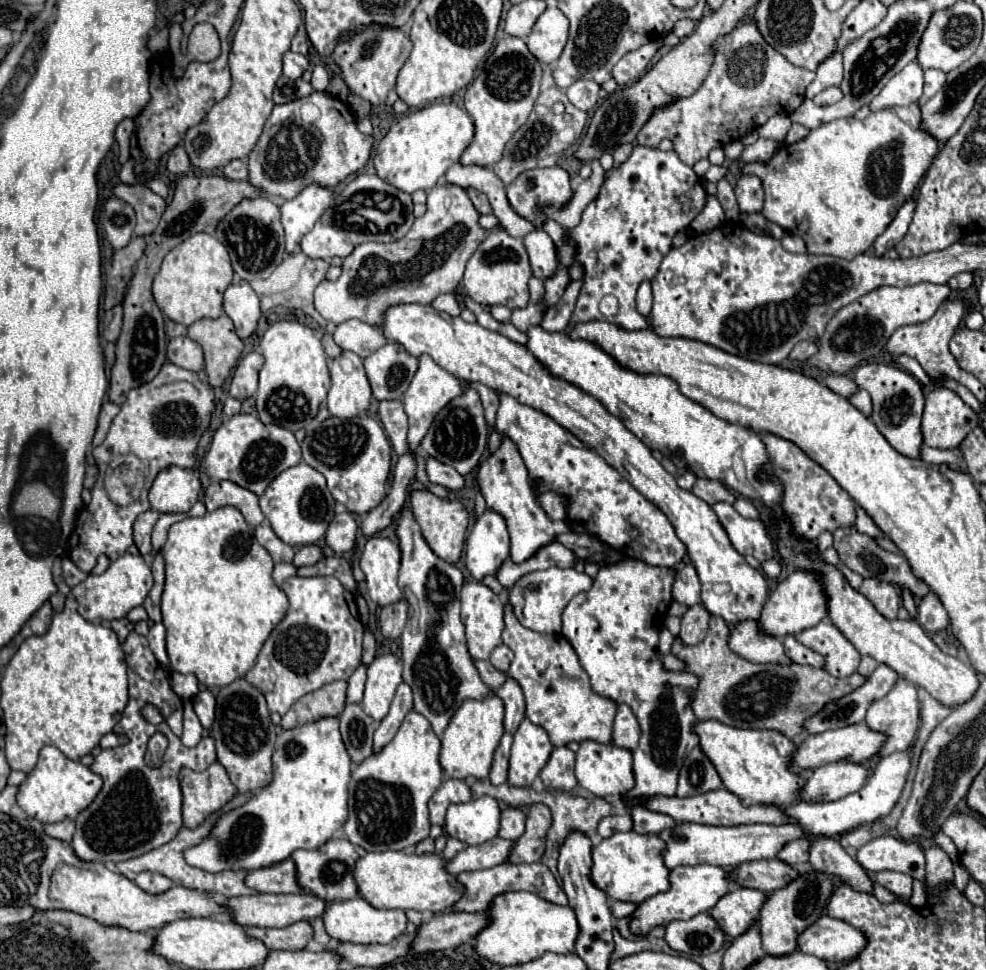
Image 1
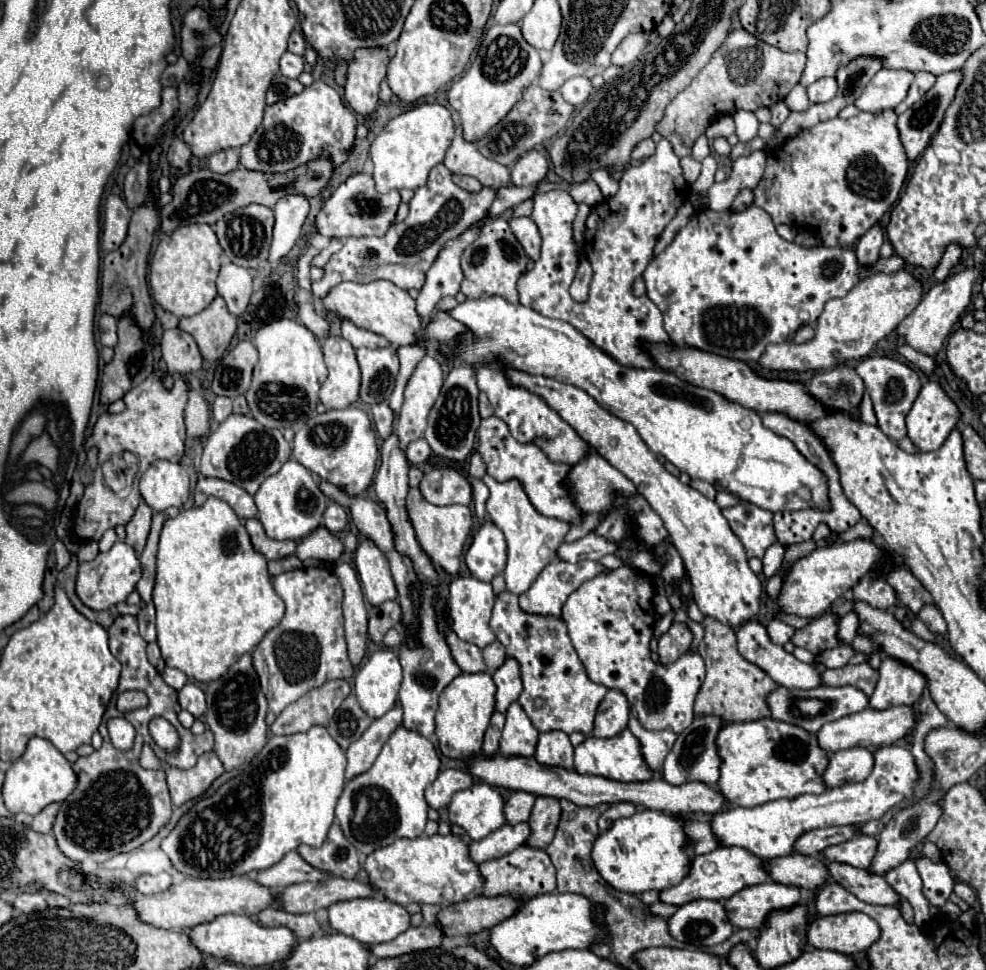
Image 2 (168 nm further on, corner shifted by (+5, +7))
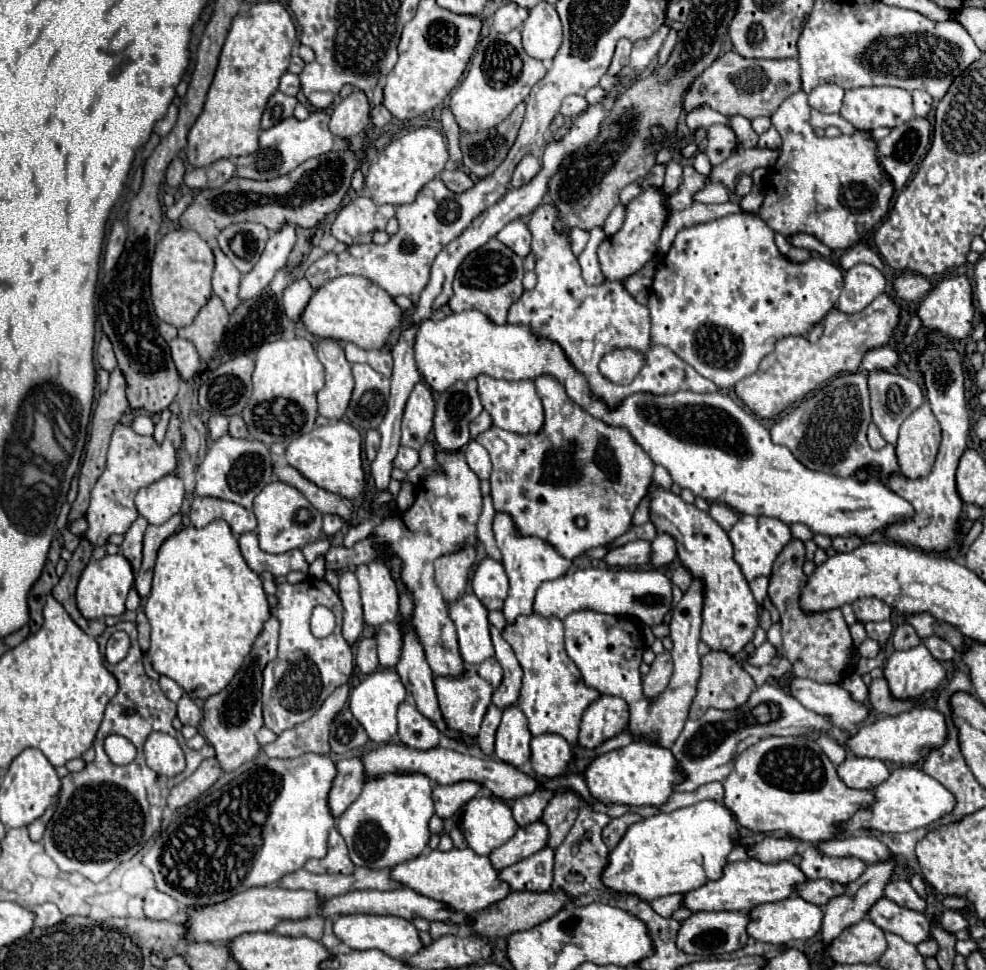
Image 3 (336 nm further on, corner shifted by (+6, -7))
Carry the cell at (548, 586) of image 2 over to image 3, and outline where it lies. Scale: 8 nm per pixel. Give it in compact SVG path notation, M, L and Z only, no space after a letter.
M582 568L576 572L568 572L556 580L544 582L536 592L534 612L542 616L558 616L566 618L576 610L594 610L602 614L614 616L630 616L648 626L656 626L664 622L664 616L672 608L672 582L660 570L622 570L622 568Z

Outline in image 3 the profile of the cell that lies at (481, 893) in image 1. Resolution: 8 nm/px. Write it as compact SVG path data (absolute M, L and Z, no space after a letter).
M546 846L540 852L500 870L500 878L506 880L512 890L546 892L552 886L552 868L554 868L554 850Z

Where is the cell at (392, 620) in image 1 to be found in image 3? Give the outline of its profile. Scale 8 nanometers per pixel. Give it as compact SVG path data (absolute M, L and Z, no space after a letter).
M368 632L358 644L356 644L356 666L362 674L372 674L378 670L378 656L376 656L376 644L374 634Z

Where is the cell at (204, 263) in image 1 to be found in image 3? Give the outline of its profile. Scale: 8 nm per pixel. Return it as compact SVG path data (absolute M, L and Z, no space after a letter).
M172 230L160 238L150 266L150 292L156 316L176 328L192 324L194 316L212 294L210 276L214 270L214 254L204 238L194 230Z

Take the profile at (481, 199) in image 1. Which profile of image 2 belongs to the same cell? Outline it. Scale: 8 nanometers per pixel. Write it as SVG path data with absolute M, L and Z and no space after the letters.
M453 176L453 182L457 186L461 186L463 190L467 190L467 192L479 192L483 188L479 184L479 180L477 178L471 178L471 176Z

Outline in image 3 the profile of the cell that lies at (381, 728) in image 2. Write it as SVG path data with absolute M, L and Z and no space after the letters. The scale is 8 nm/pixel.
M356 756L334 758L334 764L338 774L328 794L328 808L334 818L340 818L346 808L360 796L366 776L362 776L362 762Z

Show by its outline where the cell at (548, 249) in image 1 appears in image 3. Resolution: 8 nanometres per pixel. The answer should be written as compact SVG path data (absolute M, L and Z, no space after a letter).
M512 220L512 222L508 222L508 224L496 234L496 238L498 238L502 244L506 244L510 250L514 250L518 256L522 256L522 258L526 258L526 256L530 254L530 240L532 240L532 236L530 236L528 226L526 226L522 220Z

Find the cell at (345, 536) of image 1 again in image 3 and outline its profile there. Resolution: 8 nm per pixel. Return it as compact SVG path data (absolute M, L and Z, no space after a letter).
M324 514L324 526L322 528L324 528L324 534L334 536L342 528L342 518L336 514Z

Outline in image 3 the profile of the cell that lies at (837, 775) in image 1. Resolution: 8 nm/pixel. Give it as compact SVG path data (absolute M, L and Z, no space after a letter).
M848 758L838 766L838 776L846 782L850 788L858 790L874 790L878 784L882 784L890 770L888 766L878 758Z

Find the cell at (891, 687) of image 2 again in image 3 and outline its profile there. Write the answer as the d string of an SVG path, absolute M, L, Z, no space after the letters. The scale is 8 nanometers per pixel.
M920 642L918 646L910 648L910 650L896 650L892 652L892 656L886 662L884 668L884 678L890 684L890 692L894 692L894 696L898 698L918 698L922 696L926 690L936 690L938 684L944 680L946 672L942 668L942 664L928 652L928 648L924 646L924 642Z

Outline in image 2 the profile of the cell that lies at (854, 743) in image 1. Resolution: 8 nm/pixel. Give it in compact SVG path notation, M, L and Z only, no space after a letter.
M895 706L895 708L887 708L887 710L867 708L863 712L843 716L841 720L827 722L817 732L817 740L819 740L821 750L825 750L827 754L833 754L833 752L839 752L839 750L845 750L845 748L855 748L855 746L861 746L861 748L867 748L869 752L875 752L881 746L895 744L897 740L901 740L913 728L915 728L915 714L907 706Z

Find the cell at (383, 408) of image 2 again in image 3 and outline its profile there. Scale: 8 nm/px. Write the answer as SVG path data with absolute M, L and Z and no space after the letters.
M368 430L366 432L366 440L364 440L364 452L366 452L366 458L372 462L376 458L376 452L378 452L378 430Z

